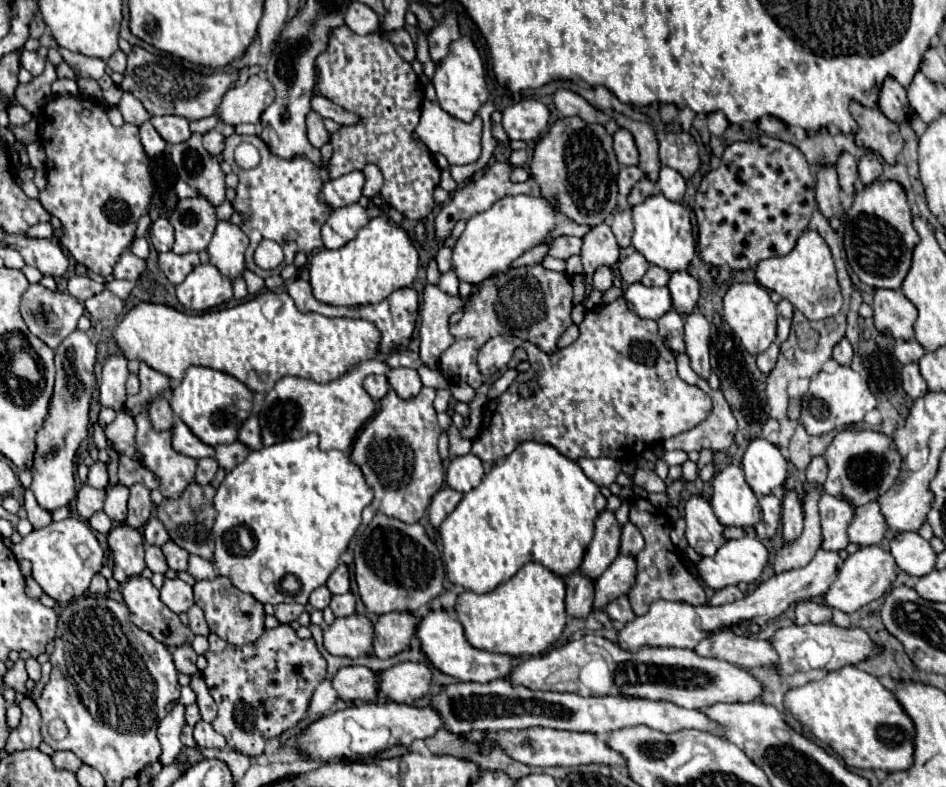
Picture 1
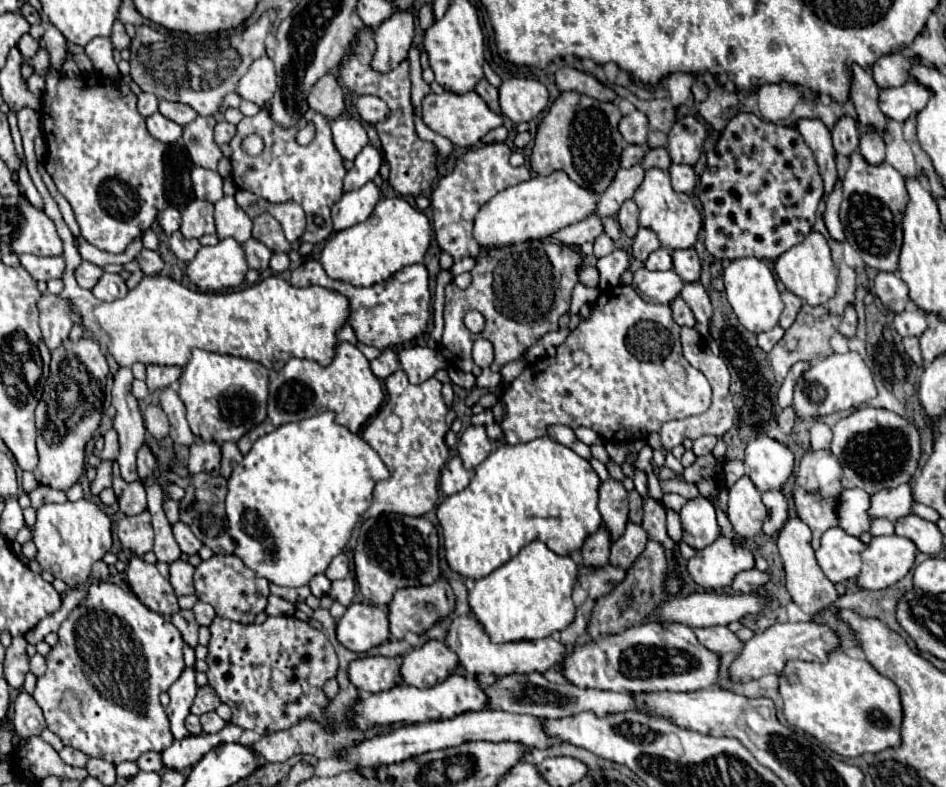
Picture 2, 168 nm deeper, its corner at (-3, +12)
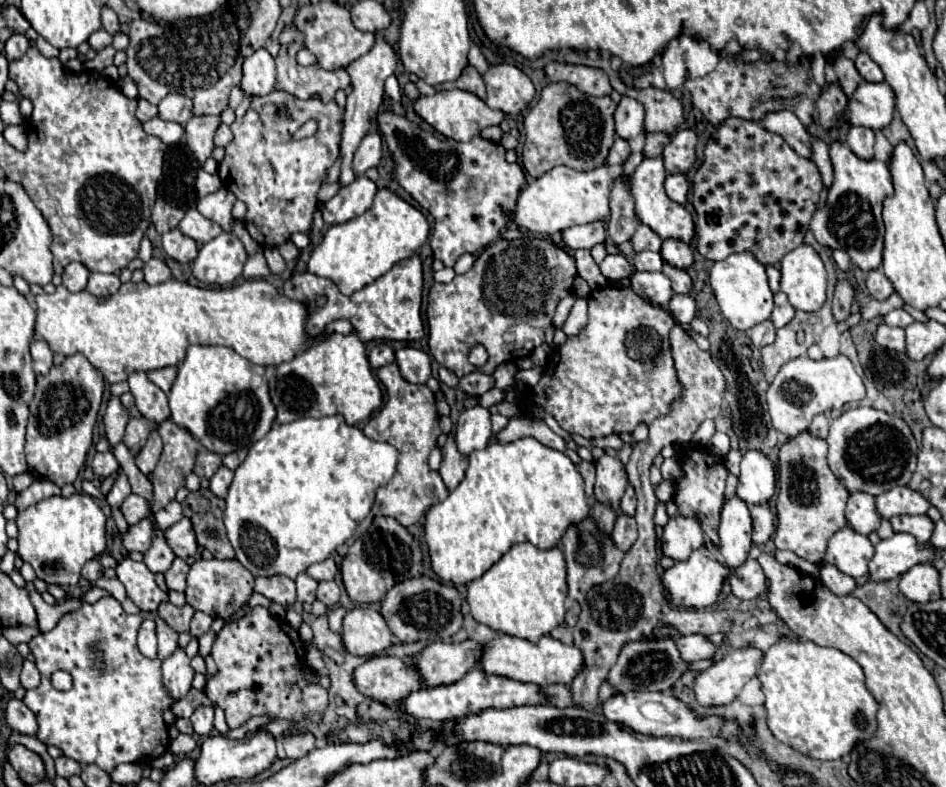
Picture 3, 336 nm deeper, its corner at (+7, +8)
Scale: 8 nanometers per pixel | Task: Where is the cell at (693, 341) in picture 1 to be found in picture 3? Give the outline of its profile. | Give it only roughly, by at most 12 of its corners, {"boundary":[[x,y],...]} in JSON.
{"boundary":[[669,266],[663,274],[671,278],[677,294],[691,292],[687,270]]}

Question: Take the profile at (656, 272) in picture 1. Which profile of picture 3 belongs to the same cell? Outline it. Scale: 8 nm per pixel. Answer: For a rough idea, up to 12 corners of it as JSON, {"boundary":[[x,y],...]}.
{"boundary":[[637,252],[635,270],[661,270],[663,258],[657,252]]}

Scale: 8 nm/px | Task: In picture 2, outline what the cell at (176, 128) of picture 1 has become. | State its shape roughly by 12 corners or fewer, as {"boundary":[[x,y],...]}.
{"boundary":[[159,102],[165,118],[185,126],[197,118],[191,106],[179,102]]}

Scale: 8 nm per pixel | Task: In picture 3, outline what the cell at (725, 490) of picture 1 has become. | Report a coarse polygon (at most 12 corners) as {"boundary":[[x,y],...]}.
{"boundary":[[733,496],[725,502],[719,550],[729,568],[747,560],[751,516]]}

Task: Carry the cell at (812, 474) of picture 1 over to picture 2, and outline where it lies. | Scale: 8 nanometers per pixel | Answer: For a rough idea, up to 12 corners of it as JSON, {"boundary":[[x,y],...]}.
{"boundary":[[815,422],[811,426],[811,448],[831,446],[831,428]]}

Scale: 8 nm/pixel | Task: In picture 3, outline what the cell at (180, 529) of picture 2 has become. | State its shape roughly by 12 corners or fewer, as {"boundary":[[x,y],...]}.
{"boundary":[[189,518],[167,528],[169,548],[179,558],[195,556],[197,540]]}

